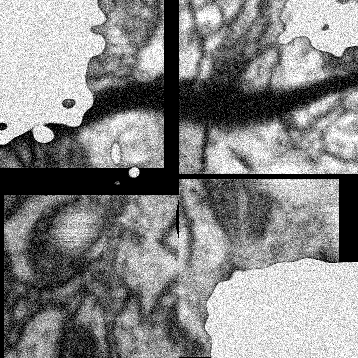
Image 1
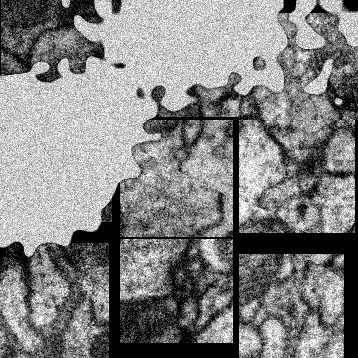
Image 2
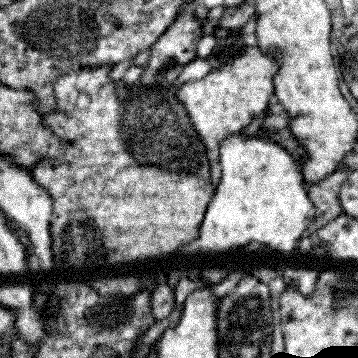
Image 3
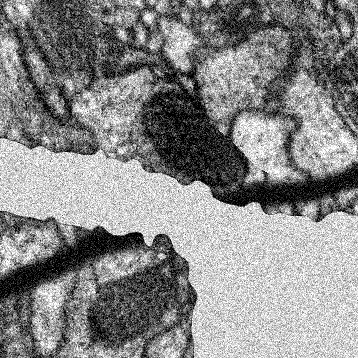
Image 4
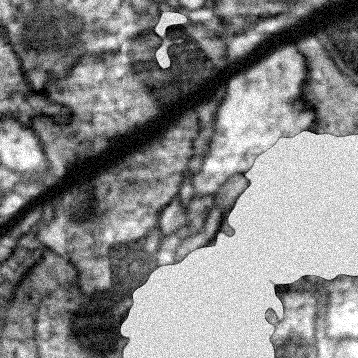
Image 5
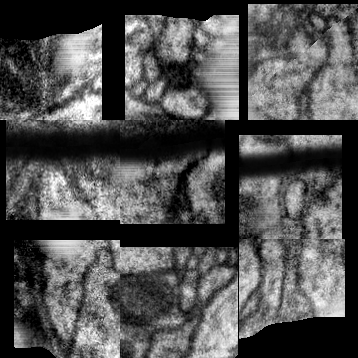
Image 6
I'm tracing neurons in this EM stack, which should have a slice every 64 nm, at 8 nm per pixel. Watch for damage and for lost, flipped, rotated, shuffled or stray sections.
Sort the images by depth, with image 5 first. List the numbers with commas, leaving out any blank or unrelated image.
5, 4, 6, 2, 1, 3

